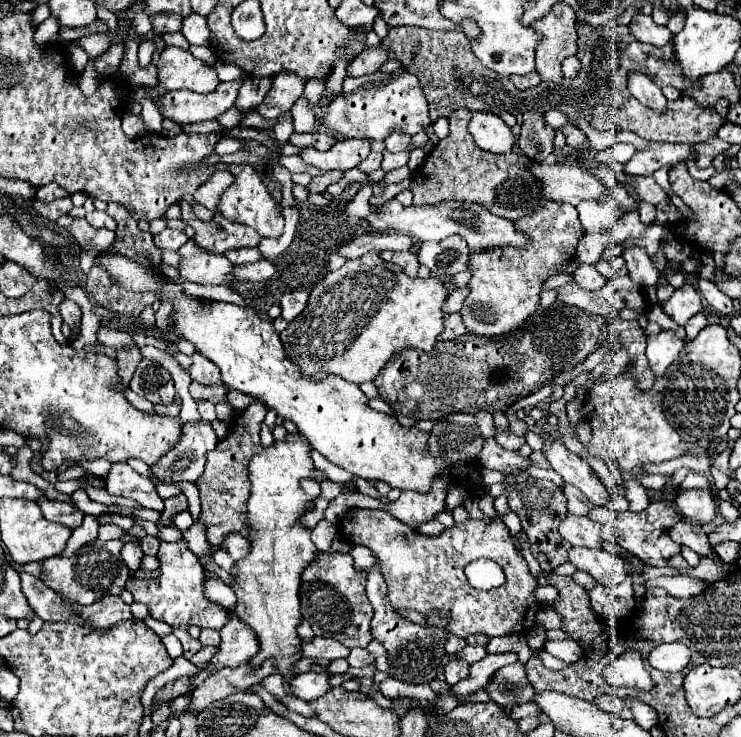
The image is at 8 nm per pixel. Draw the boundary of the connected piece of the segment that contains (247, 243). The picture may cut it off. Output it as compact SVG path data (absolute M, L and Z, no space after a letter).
M182 201L180 209L182 209L182 219L196 231L194 235L196 245L208 249L210 253L218 255L224 253L226 249L258 247L258 243L262 241L262 237L254 229L228 221L218 211L214 213L212 221L200 221L194 215L192 205L188 201Z

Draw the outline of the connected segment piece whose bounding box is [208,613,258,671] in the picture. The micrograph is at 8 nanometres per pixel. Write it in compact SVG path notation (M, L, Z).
M232 613L232 619L220 631L220 637L222 637L222 643L218 647L218 653L208 661L208 669L212 671L224 669L224 667L234 669L258 653L256 635L250 633L250 629L246 629L246 625L234 613Z

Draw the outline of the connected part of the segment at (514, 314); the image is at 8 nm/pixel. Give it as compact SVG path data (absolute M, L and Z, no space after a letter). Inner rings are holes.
M542 199L534 213L516 219L514 225L518 231L530 237L526 247L494 247L486 251L474 251L470 255L470 293L460 309L460 317L470 333L502 337L520 327L540 307L544 281L556 275L564 263L574 259L576 245L582 237L582 225L576 207L558 205L556 201L548 199Z

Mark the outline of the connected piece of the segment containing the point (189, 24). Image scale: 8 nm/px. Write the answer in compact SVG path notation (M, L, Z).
M190 13L184 21L182 21L182 35L188 39L188 43L192 45L208 45L210 43L210 35L208 35L208 25L206 25L206 17L198 15L198 13Z

